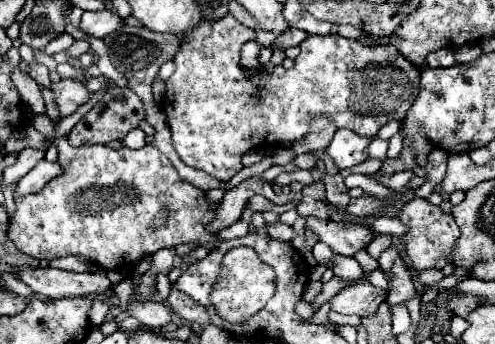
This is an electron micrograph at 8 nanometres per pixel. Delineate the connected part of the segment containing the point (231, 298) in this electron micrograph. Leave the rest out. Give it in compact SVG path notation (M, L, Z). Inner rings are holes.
M234 247L224 255L220 279L214 285L214 291L210 295L212 305L216 311L230 323L240 323L248 319L252 313L260 311L266 301L274 293L274 273L268 265L264 265L252 247Z

